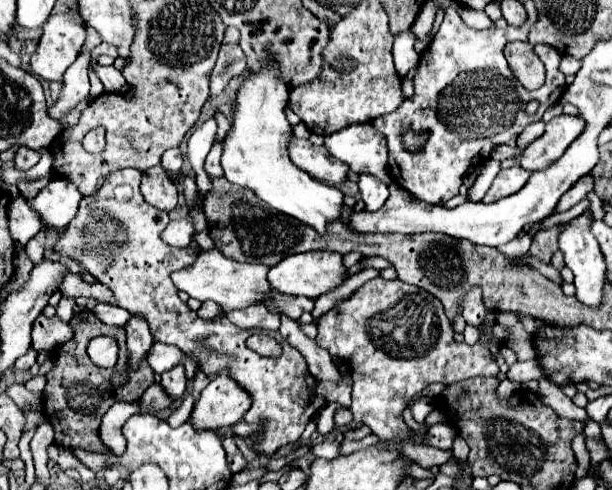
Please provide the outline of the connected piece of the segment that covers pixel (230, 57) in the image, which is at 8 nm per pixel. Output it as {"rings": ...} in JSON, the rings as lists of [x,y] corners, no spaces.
{"rings":[[[227,29],[217,63],[211,71],[211,83],[209,83],[211,97],[219,95],[227,87],[227,83],[233,77],[241,75],[243,71],[245,71],[245,55],[241,53],[241,47],[239,47],[239,33],[237,29]]]}

